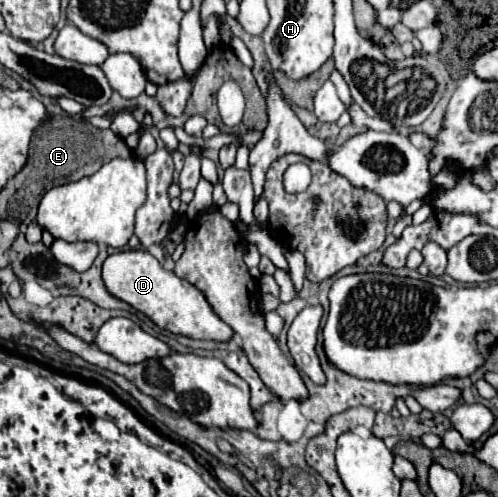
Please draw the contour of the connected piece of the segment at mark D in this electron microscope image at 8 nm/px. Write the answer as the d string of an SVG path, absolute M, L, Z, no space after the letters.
M130 249L106 257L102 265L102 281L110 295L132 305L160 329L174 335L212 341L228 341L234 335L234 331L212 311L206 297L194 285L180 279L172 271L166 271L148 251Z

